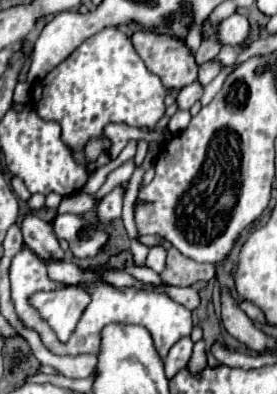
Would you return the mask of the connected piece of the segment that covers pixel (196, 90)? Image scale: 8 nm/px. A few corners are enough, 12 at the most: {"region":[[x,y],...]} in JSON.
{"region":[[197,81],[183,87],[177,95],[177,107],[189,109],[201,99],[203,87]]}

